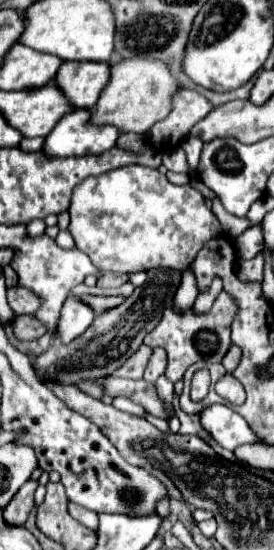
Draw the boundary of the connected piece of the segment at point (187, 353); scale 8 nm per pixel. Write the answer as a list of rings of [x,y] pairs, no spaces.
[[[220,292],[214,306],[210,308],[210,312],[204,312],[204,314],[196,314],[192,308],[190,310],[176,310],[174,306],[168,306],[164,310],[162,320],[168,320],[168,324],[164,326],[162,346],[168,354],[166,378],[172,384],[182,380],[186,368],[200,362],[200,360],[210,362],[210,364],[222,362],[228,348],[232,346],[232,342],[230,342],[230,324],[232,324],[234,314],[236,314],[236,304],[232,302],[232,298],[226,292]]]

